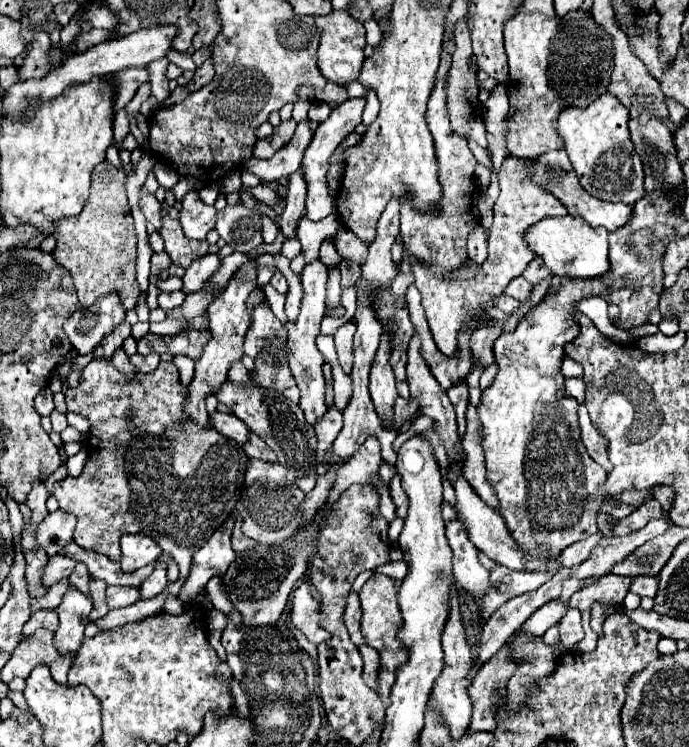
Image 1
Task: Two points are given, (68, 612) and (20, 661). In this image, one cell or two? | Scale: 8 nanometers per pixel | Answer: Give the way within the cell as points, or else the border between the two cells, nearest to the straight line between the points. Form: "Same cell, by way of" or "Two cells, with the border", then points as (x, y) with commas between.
Two cells, with the border (54, 633), (53, 644), (55, 645), (55, 648), (57, 648), (58, 651), (60, 651), (61, 654), (65, 655), (68, 653), (76, 653)

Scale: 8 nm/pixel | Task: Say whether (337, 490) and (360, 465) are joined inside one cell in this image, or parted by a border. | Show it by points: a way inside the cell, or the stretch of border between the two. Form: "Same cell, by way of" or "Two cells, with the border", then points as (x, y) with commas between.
Same cell, by way of (350, 478)

